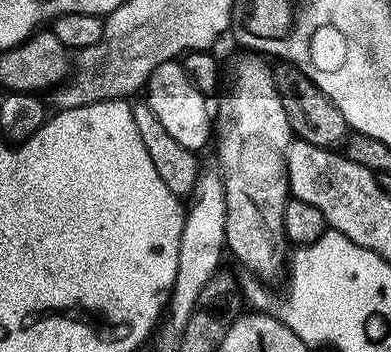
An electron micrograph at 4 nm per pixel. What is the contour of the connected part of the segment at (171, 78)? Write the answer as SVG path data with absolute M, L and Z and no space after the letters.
M172 60L165 64L157 64L157 68L153 68L145 87L145 101L149 108L153 108L157 120L161 120L161 125L173 135L173 140L181 144L181 148L203 152L211 138L211 132L213 138L211 110L207 107L208 95L199 90L187 74L182 61Z

